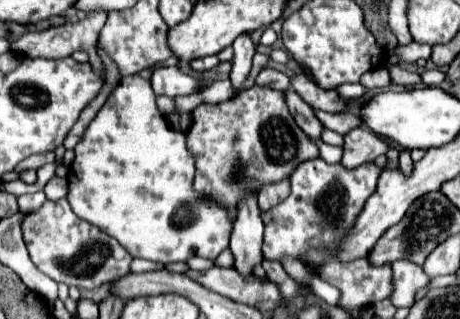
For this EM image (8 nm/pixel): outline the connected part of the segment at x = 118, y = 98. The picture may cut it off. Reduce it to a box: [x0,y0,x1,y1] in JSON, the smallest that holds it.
[68,75,232,265]

